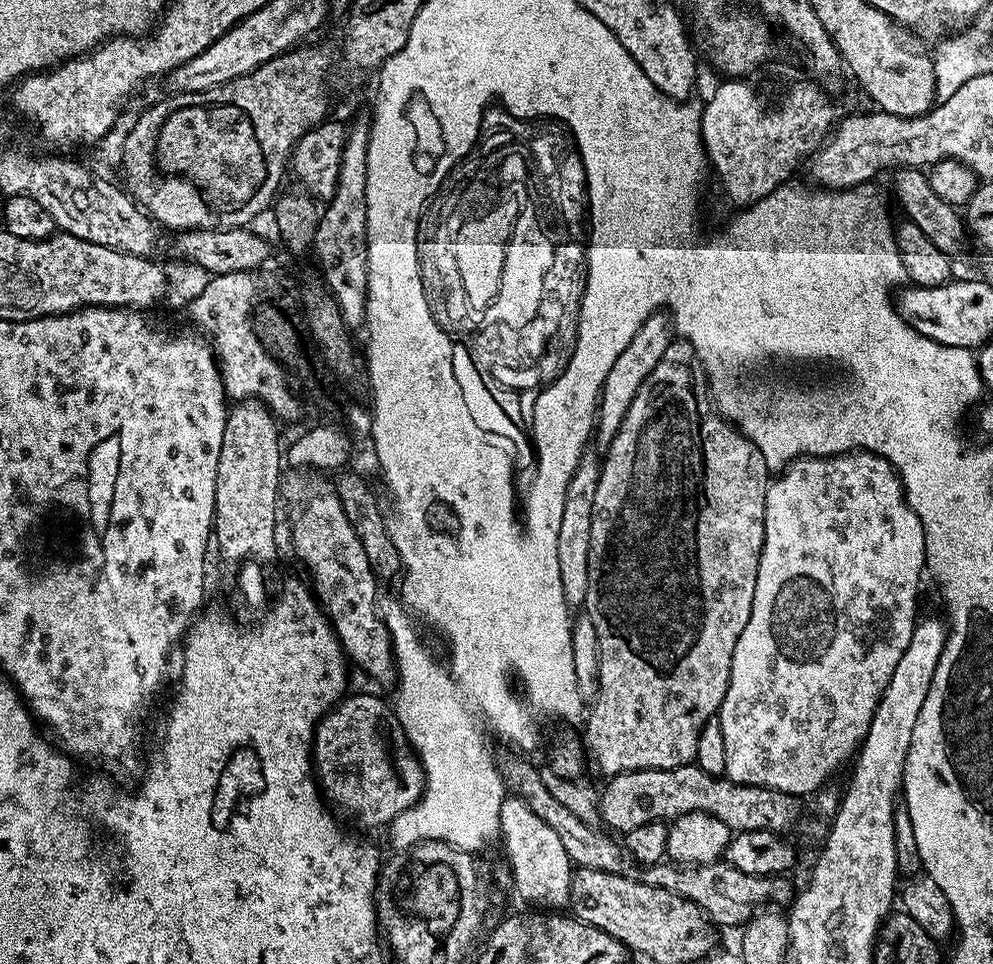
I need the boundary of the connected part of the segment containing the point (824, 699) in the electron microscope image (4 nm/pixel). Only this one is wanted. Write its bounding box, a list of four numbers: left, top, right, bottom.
[718,450,926,798]

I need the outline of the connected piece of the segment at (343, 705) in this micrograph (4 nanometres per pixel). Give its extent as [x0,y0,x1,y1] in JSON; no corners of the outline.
[312,692,424,828]

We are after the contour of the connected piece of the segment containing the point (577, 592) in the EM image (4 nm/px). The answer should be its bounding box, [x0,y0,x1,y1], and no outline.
[558,454,601,610]

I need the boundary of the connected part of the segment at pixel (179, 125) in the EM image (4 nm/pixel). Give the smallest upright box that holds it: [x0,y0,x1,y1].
[150,100,272,228]

